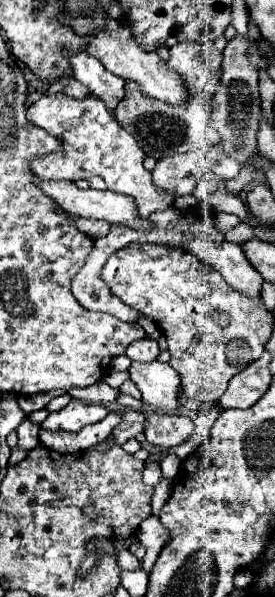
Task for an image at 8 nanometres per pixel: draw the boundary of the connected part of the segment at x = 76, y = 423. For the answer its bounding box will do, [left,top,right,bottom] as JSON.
[42,399,108,431]

